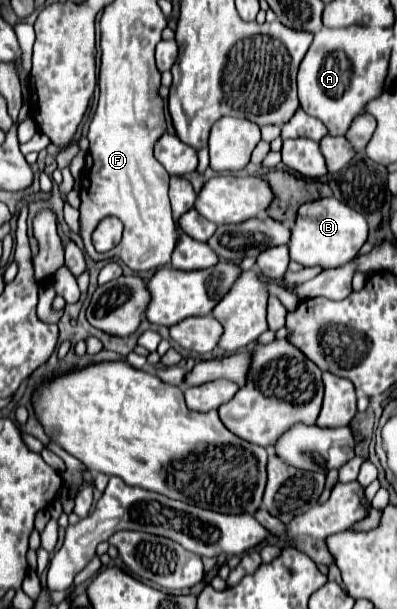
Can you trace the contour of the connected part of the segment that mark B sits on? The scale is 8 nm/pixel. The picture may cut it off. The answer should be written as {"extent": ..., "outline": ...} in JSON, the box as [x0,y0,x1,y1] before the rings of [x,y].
{"extent":[290,198,368,268],"outline":[[[322,198],[316,202],[306,202],[298,210],[296,224],[292,228],[290,242],[290,258],[304,266],[320,266],[320,268],[338,268],[346,262],[354,260],[368,240],[368,222],[366,218],[346,206],[336,198]]]}

